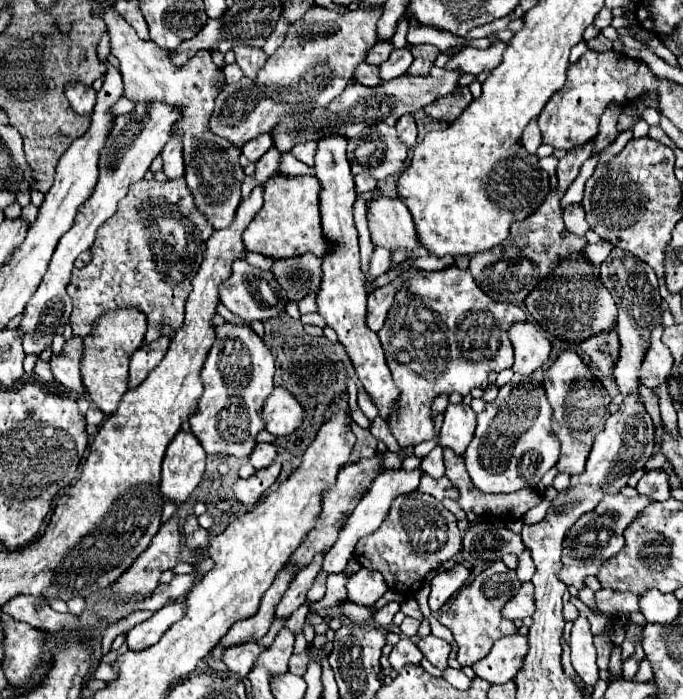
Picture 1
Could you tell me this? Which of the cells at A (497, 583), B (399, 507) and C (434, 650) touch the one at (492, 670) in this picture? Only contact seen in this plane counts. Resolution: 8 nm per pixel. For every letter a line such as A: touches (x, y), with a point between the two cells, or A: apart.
A: touches (491, 647)
B: apart
C: apart

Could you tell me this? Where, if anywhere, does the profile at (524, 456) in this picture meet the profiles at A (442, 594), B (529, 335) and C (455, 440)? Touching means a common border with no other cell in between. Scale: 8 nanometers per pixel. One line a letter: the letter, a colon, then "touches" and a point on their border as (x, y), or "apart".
A: apart
B: touches (523, 374)
C: touches (473, 434)

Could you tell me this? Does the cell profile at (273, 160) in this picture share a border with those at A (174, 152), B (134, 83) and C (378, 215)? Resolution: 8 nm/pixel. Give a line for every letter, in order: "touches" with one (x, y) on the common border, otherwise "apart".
A: apart
B: touches (242, 187)
C: apart

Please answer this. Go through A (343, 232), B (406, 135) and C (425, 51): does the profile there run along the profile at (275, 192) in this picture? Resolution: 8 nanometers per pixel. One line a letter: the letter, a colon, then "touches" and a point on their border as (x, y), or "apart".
A: touches (321, 220)
B: apart
C: apart

